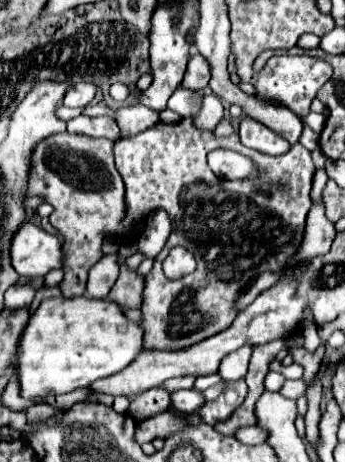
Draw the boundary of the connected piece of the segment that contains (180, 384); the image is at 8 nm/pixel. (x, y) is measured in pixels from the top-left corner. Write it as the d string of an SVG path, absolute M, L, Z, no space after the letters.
M175 377L175 379L165 381L163 389L167 393L175 393L175 391L181 391L181 389L191 389L193 387L193 381L195 381L195 377Z

